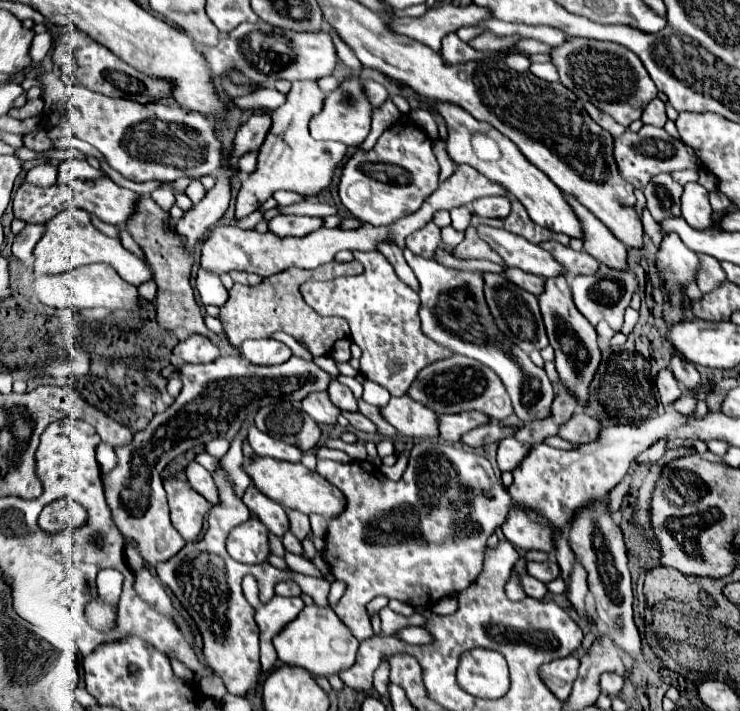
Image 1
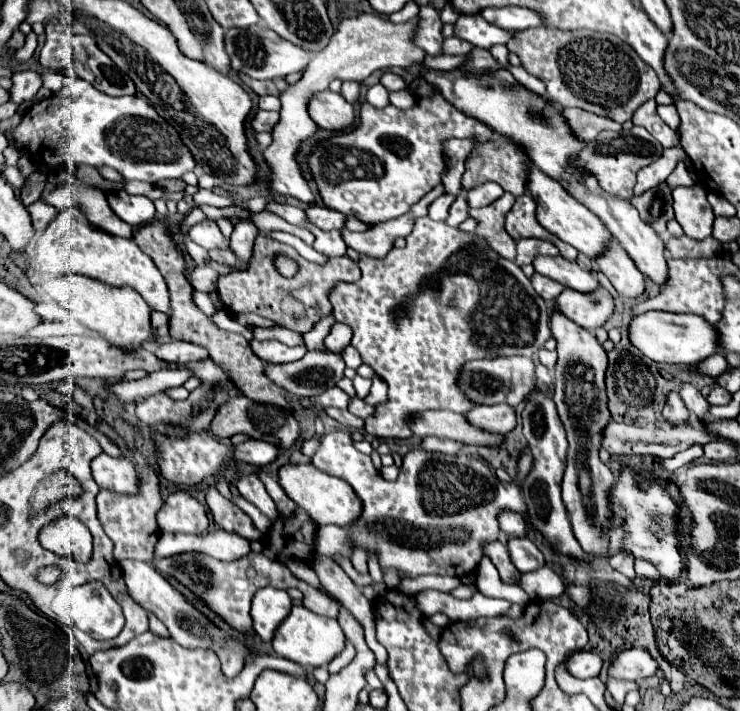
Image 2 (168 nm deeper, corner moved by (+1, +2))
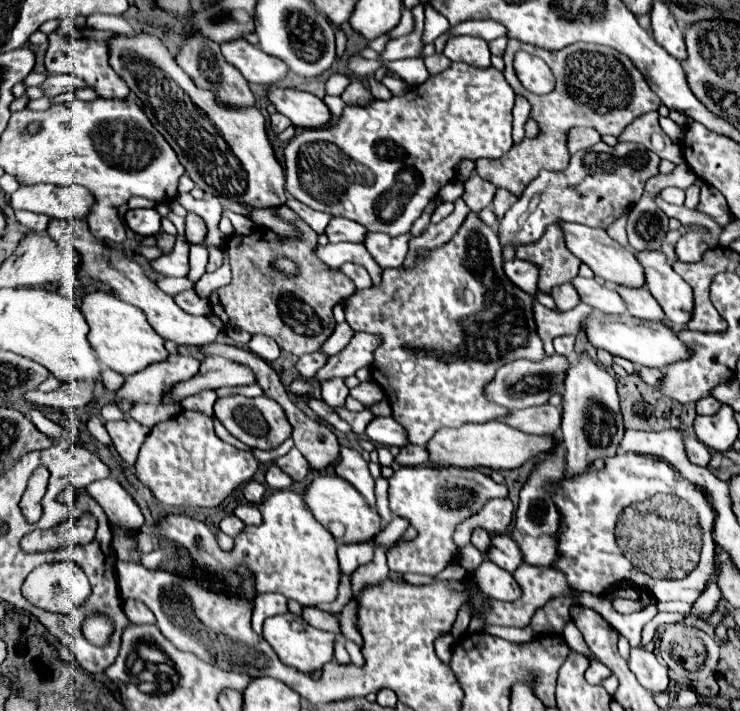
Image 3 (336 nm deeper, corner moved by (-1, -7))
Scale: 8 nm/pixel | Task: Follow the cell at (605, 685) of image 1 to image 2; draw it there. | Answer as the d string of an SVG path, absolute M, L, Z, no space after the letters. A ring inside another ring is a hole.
M633 647L623 651L619 659L609 667L609 675L617 679L645 679L659 671L659 663L643 647Z

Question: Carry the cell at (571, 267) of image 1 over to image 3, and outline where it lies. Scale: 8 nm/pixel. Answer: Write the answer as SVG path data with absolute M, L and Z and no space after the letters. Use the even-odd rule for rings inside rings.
M507 260L505 262L505 272L511 278L511 282L515 282L519 288L523 288L525 292L535 294L537 290L537 280L539 280L539 268L535 268L533 262L529 260Z

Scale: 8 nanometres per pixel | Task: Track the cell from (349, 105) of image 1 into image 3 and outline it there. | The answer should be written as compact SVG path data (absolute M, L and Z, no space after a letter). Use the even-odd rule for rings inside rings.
M271 86L269 100L295 126L323 128L323 126L327 126L331 122L331 112L327 108L327 104L321 98L317 98L317 96L309 94L309 92Z

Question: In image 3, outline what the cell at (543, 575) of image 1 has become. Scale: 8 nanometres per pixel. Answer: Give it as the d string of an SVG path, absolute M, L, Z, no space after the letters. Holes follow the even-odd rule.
M499 534L499 536L491 538L491 550L489 550L487 558L491 562L497 562L499 568L503 568L503 570L507 570L511 574L523 564L521 548L507 534Z

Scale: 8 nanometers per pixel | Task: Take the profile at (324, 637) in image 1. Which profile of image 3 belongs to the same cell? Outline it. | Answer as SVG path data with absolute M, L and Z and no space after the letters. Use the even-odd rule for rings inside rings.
M291 612L283 616L273 616L265 620L263 626L263 638L269 642L269 646L275 650L279 660L291 668L297 668L303 674L311 674L315 670L321 670L327 662L333 660L333 644L335 644L335 632L325 632L309 626L301 616L295 616Z

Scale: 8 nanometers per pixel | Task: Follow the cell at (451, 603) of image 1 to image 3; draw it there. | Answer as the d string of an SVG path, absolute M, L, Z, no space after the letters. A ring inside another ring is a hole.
M451 632L441 634L441 636L437 638L437 642L435 642L435 652L437 652L437 656L441 658L441 662L445 662L445 664L449 664L453 642L455 642L455 638L451 636Z

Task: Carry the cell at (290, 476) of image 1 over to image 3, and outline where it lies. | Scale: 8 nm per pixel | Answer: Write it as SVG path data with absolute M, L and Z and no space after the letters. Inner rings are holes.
M317 476L303 492L303 502L311 510L315 520L333 534L337 544L371 542L373 536L381 530L379 514L371 510L363 496L359 496L359 492L355 492L355 488L339 476Z

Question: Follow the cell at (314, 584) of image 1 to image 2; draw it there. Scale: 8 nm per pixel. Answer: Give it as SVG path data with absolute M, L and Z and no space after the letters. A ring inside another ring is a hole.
M185 553L185 555L175 555L175 557L165 557L165 559L155 559L153 561L155 569L161 575L171 575L175 579L179 579L183 585L187 585L193 593L197 593L215 613L219 613L227 623L231 623L237 631L249 633L251 631L251 617L249 617L249 607L251 607L251 599L255 595L257 589L261 587L297 587L299 591L303 591L303 603L307 605L307 609L323 615L323 617L333 617L337 619L339 615L339 607L333 599L329 599L325 593L317 591L315 587L307 585L305 581L297 579L295 575L291 575L291 571L271 559L235 559L235 561L217 561L211 557L201 557L197 553Z

